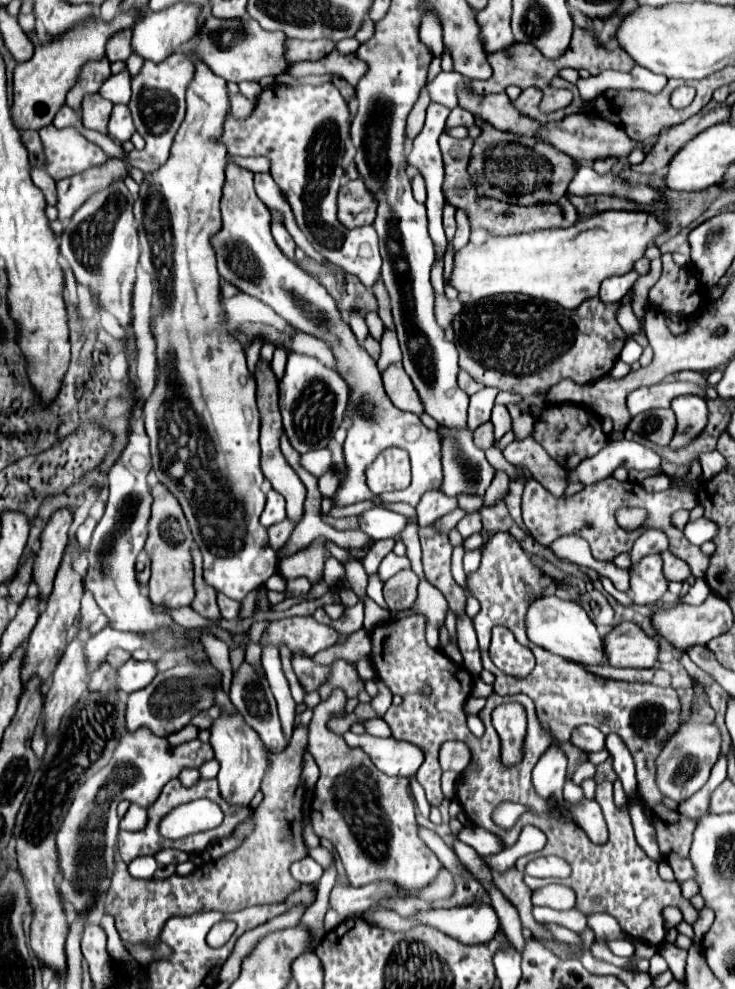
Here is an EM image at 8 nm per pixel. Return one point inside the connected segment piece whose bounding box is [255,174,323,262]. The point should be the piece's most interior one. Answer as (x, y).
(269, 193)

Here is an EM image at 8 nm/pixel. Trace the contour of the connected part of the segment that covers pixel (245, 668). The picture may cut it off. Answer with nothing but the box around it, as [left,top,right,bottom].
[231,662,289,752]

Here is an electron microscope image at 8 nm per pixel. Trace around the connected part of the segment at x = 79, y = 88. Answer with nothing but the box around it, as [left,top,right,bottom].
[67,58,111,110]

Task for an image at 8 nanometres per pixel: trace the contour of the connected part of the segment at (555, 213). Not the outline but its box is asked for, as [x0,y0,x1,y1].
[439,132,563,234]

